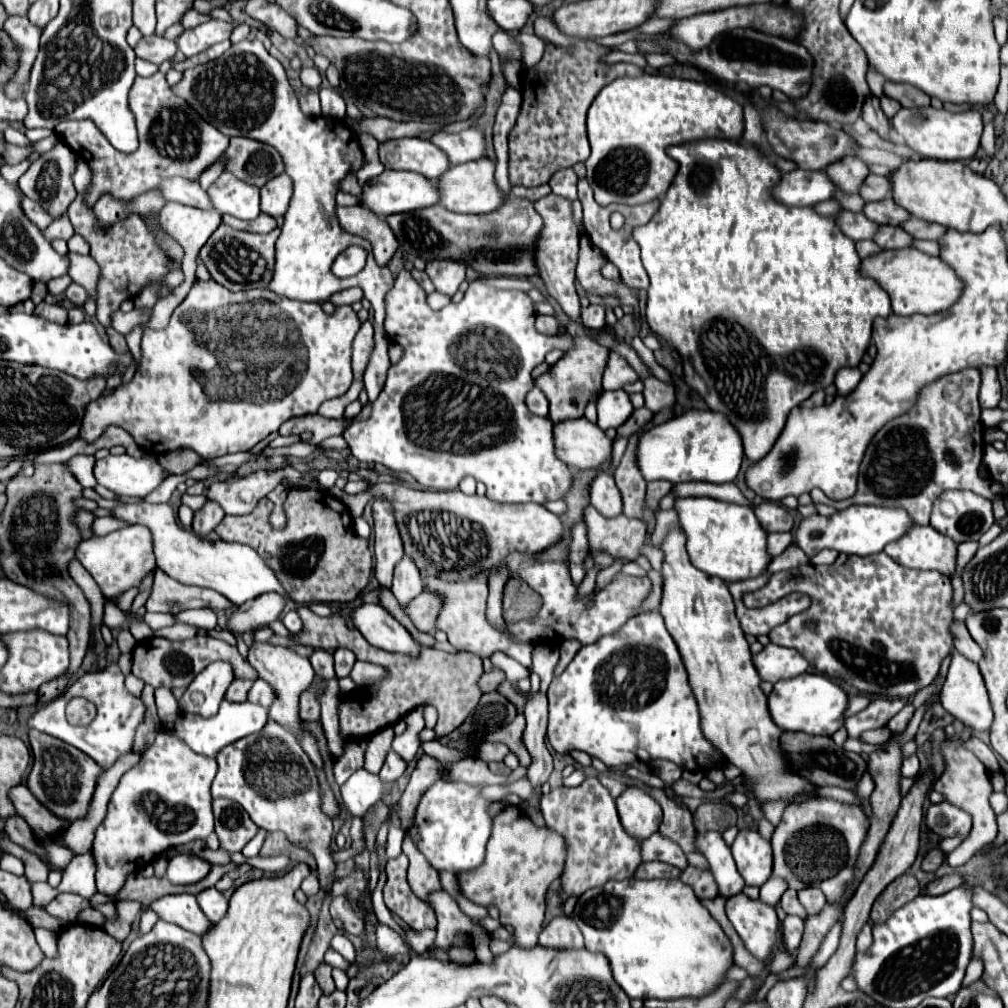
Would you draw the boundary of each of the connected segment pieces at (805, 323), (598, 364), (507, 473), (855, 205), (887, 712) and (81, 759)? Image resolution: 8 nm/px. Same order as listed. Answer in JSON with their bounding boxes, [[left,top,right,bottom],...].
[[633,139,891,463],[535,337,609,425],[343,271,573,503],[835,191,865,213],[845,699,903,739],[27,729,101,823]]

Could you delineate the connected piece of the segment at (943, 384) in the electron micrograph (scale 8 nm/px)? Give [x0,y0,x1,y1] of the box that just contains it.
[813,369,1006,525]

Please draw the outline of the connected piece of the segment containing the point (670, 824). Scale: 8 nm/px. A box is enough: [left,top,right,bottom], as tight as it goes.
[649,789,695,853]

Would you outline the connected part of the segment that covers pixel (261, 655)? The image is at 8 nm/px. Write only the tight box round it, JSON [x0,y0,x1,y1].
[249,643,315,729]

